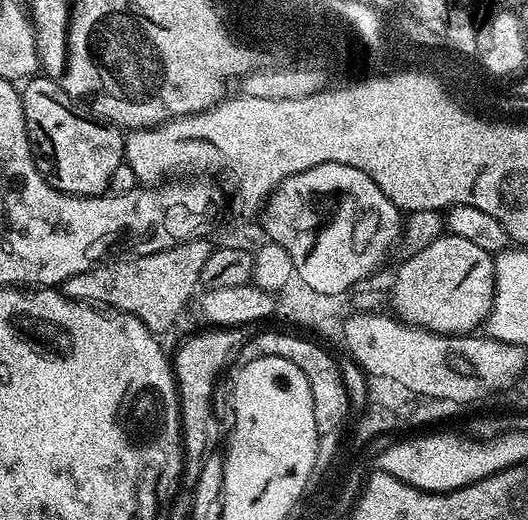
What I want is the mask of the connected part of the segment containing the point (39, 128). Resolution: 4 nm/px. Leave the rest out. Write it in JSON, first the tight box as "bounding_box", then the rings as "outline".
{"bounding_box":[20,78,125,195],"outline":[[[30,78],[20,88],[20,93],[25,128],[29,134],[29,145],[33,148],[33,160],[38,173],[52,187],[65,191],[69,195],[106,194],[109,191],[109,182],[115,174],[115,169],[119,169],[119,165],[125,158],[125,135],[122,128],[115,127],[112,123],[106,123],[82,110],[72,97],[62,89],[56,78]]]}

